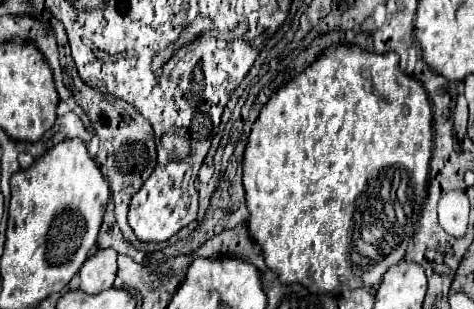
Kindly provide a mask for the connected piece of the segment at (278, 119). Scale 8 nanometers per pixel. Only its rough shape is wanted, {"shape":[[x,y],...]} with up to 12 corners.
{"shape":[[327,48],[243,154],[283,284],[377,288],[427,196],[395,52]]}

